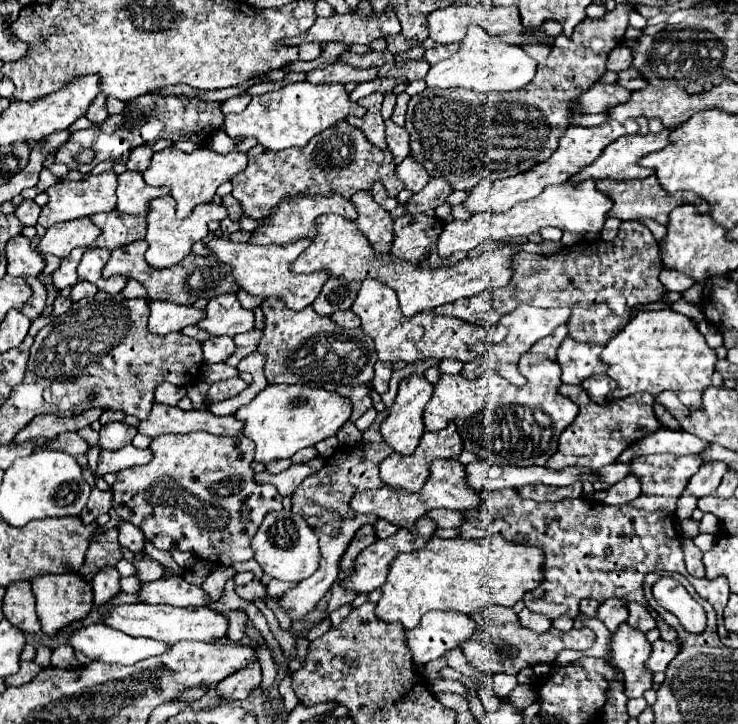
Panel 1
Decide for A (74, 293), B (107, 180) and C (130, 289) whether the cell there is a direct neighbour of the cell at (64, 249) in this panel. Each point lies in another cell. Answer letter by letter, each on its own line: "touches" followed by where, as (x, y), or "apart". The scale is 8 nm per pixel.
A: apart
B: touches (67, 220)
C: apart

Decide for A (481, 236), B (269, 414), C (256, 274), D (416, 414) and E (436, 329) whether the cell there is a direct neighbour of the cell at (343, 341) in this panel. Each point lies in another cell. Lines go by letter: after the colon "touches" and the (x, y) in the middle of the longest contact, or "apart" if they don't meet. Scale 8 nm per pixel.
A: apart
B: touches (303, 384)
C: touches (286, 305)
D: apart
E: touches (372, 340)

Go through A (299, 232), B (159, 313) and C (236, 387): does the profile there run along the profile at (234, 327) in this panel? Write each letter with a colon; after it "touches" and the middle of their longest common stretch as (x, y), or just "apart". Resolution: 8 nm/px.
A: apart
B: touches (201, 318)
C: apart

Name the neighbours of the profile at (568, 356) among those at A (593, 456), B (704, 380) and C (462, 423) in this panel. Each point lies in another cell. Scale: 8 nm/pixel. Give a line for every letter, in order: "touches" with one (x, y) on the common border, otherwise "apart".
A: touches (571, 385)
B: touches (602, 361)
C: touches (560, 373)

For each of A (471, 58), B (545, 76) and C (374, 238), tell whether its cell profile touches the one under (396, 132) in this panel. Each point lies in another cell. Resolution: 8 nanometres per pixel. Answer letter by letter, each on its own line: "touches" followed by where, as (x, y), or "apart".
A: apart
B: touches (409, 139)
C: apart

